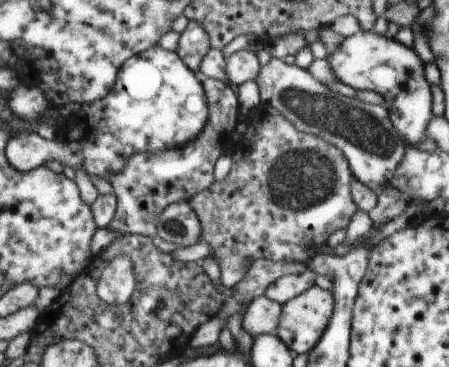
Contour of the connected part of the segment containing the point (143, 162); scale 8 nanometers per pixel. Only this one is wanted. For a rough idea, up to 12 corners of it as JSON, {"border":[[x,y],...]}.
{"border":[[205,77],[210,120],[172,150],[132,154],[110,178],[108,230],[156,237],[158,216],[212,185],[239,98]]}

